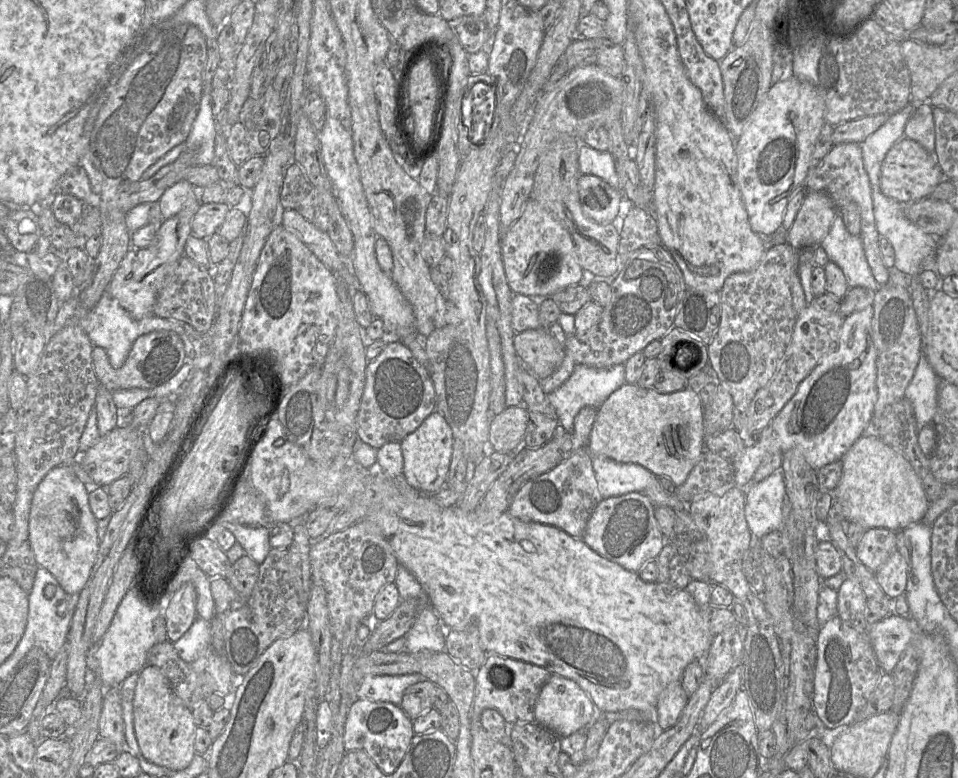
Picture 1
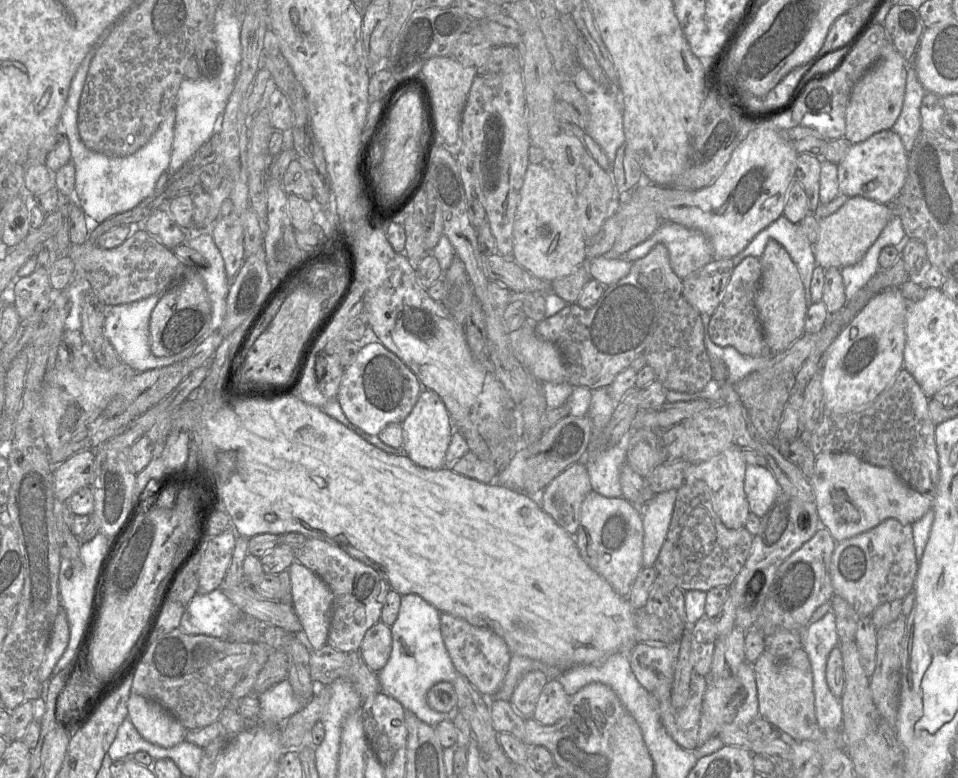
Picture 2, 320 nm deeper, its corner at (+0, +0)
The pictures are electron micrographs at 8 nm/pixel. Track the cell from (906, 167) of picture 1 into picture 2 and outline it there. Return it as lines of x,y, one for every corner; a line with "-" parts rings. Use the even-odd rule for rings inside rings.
892,129
882,130
865,141
851,145
838,164
838,188
840,194
864,197
887,204
902,190
908,172
908,152
901,138

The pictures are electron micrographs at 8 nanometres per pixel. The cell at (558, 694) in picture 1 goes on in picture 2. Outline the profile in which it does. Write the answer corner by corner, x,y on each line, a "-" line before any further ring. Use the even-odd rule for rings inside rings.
558,678
550,679
540,693
533,719
543,725
557,723
567,712
569,698

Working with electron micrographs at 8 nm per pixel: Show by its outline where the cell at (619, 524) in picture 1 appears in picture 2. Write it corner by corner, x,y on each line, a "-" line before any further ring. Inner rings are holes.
594,490
586,495
575,535
577,547
584,561
623,597
629,596
634,581
644,568
643,538
642,513
623,496
608,498

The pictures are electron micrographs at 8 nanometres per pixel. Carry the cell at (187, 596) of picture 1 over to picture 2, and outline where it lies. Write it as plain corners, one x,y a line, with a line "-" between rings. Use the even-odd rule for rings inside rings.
226,530
214,537
207,536
206,543
200,550
202,557
198,594
208,594
220,588
230,566
237,537
234,530

